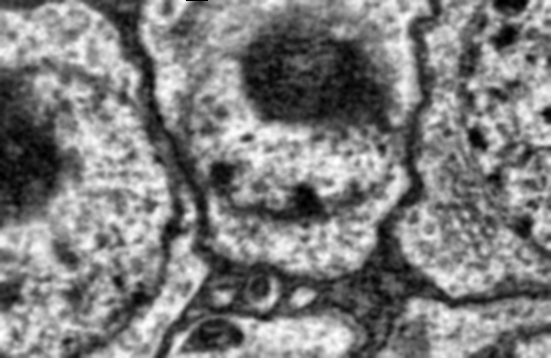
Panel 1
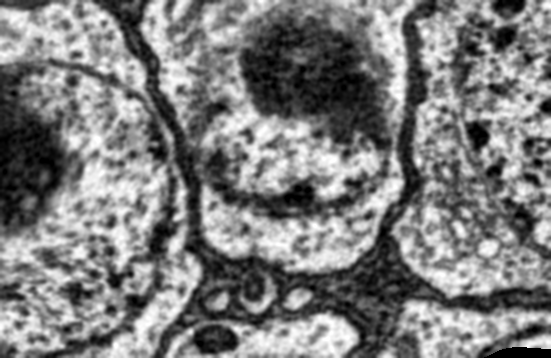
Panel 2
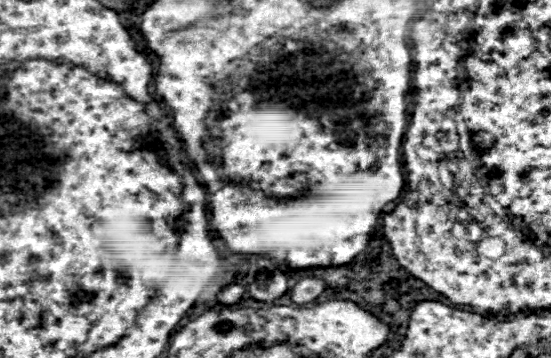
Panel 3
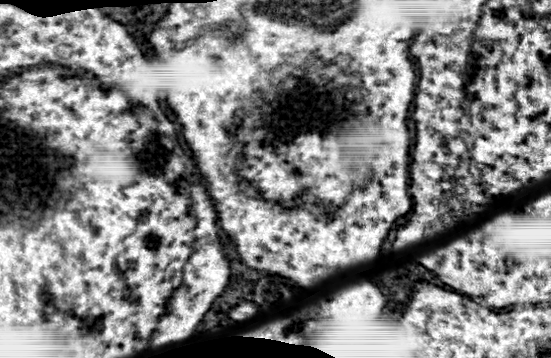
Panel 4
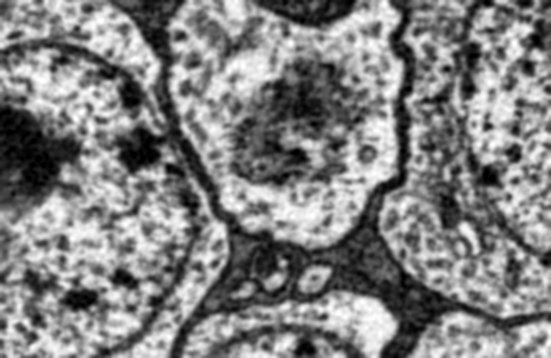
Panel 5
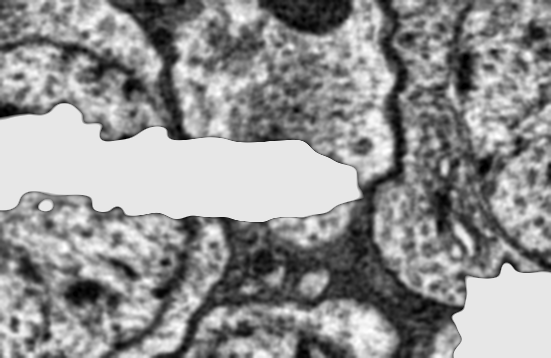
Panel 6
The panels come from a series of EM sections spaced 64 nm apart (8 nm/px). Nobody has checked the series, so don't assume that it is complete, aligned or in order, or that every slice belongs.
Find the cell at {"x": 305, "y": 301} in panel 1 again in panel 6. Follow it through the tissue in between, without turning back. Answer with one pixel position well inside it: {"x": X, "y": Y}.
{"x": 313, "y": 283}

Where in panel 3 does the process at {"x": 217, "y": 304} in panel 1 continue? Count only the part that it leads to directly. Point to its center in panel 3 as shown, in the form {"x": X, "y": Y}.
{"x": 231, "y": 295}

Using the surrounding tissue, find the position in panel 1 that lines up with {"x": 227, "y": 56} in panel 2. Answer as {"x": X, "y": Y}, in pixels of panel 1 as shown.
{"x": 230, "y": 62}

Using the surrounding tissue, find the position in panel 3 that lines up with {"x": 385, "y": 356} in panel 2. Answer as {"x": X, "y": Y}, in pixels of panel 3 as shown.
{"x": 393, "y": 356}

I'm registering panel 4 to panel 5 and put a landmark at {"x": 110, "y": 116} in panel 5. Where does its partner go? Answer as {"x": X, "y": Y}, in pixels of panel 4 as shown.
{"x": 114, "y": 125}

